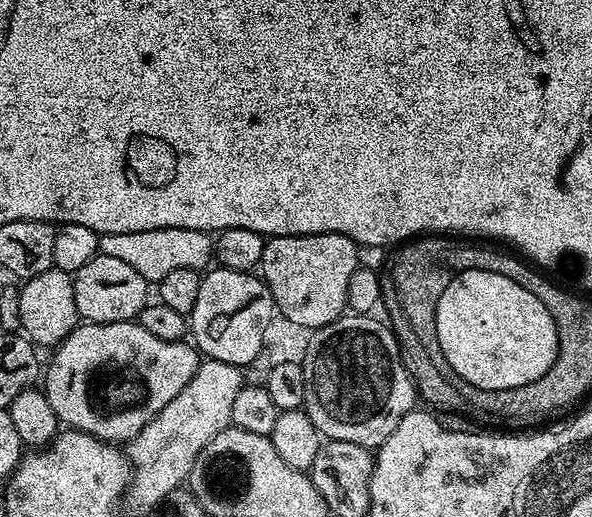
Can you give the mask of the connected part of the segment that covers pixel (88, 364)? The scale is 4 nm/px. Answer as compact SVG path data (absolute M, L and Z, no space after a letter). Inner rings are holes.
M136 321L101 325L81 323L64 342L55 346L53 353L56 354L49 365L47 362L42 377L42 391L48 397L50 407L54 407L57 422L109 443L127 443L138 436L142 427L146 427L150 419L154 419L154 415L158 415L190 379L194 379L202 360L201 354L187 340L157 339Z

